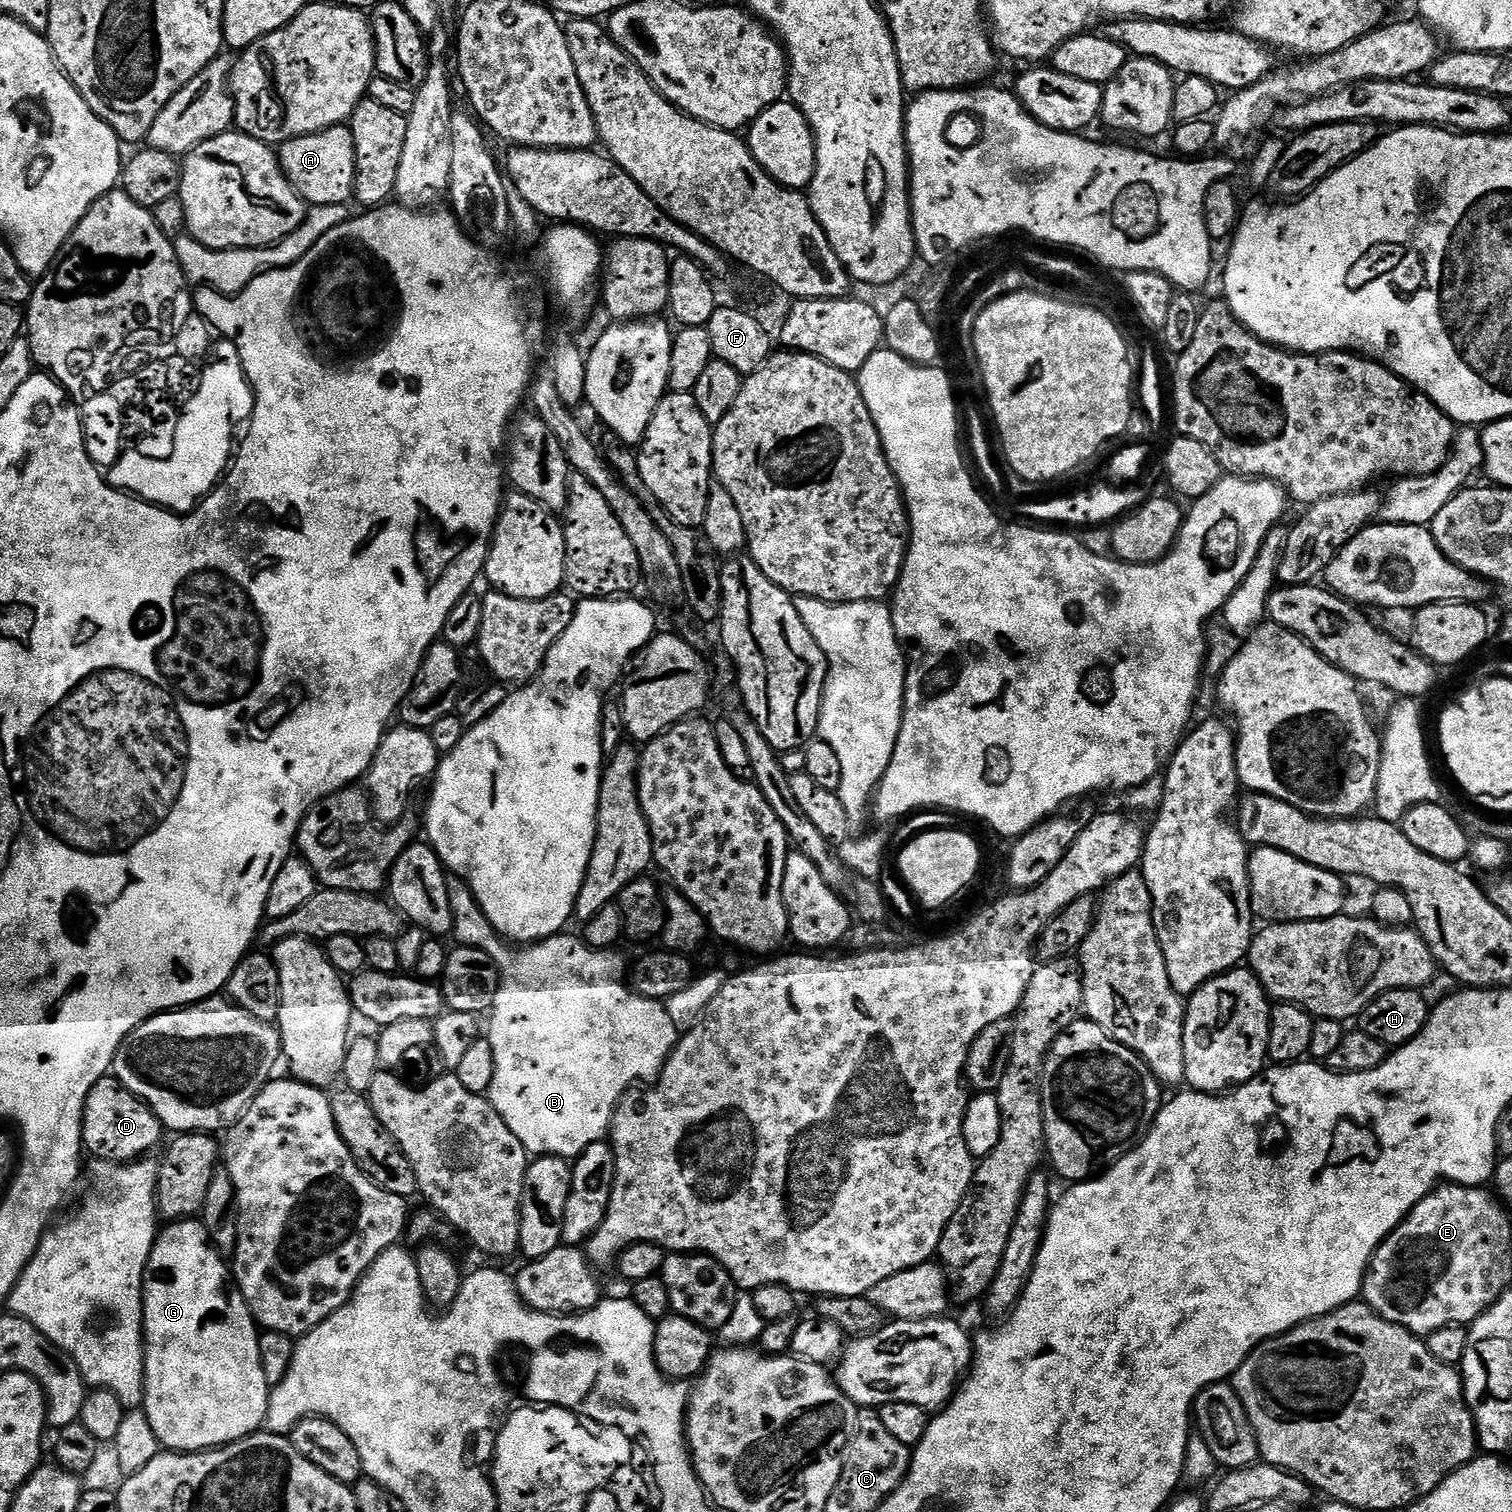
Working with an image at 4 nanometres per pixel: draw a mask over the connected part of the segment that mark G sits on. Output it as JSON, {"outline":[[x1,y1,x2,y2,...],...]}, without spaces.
{"outline":[[189,1218,165,1223,159,1229,154,1246,150,1250,148,1265,144,1271,144,1402,142,1409,148,1416,153,1428,165,1449,177,1452,202,1452,232,1444,243,1436,261,1431,264,1419,268,1413,268,1393,266,1374,262,1374,262,1358,260,1357,261,1329,258,1327,251,1310,248,1308,240,1289,236,1287,230,1268,224,1265,225,1257,220,1249,212,1244,210,1234,206,1230,203,1219]]}

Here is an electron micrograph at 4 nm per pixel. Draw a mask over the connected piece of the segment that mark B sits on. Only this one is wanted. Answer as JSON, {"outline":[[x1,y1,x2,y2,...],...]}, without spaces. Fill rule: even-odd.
{"outline":[[449,875,448,893,450,894,450,910,452,911,451,935,456,936,455,943,465,948,477,948,490,954,490,958,500,971,498,998,494,998,494,1006,486,1020,486,1038,490,1042,490,1050,494,1050,494,1066,496,1067,494,1082,490,1082,486,1093,488,1101,492,1103,494,1110,498,1110,502,1122,506,1122,506,1126,510,1126,514,1138,518,1138,518,1142,522,1142,529,1157,560,1156,563,1160,575,1161,576,1157,582,1155,586,1149,601,1143,609,1135,616,1105,624,1096,628,1095,630,1089,635,1085,632,1083,635,1080,652,1082,660,1075,670,1054,676,1049,678,1033,674,1021,670,1019,670,1014,664,1009,661,1001,647,1000,646,997,638,995,636,989,630,986,628,981,630,972,627,967,624,969,624,960,619,956,619,951,597,950,584,943,579,935,568,936,569,934,551,936,549,940,541,940,527,946,513,946,502,939,500,933,494,930,494,926,486,918,486,914,482,914,478,902,465,880]]}

